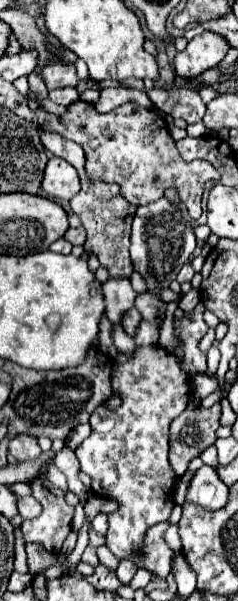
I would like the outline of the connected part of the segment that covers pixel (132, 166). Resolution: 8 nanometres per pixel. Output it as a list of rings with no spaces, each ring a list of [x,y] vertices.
[[[76,101],[62,117],[42,111],[40,123],[46,125],[46,129],[78,143],[86,153],[88,177],[92,181],[116,183],[122,197],[136,207],[160,199],[168,187],[174,187],[182,205],[188,209],[188,215],[198,219],[202,215],[200,201],[206,183],[220,181],[220,175],[208,161],[192,161],[192,165],[184,163],[164,117],[134,103],[126,103],[106,115],[100,115],[92,103]]]

